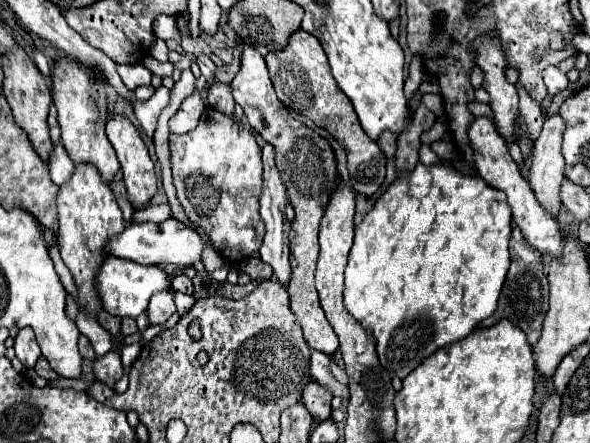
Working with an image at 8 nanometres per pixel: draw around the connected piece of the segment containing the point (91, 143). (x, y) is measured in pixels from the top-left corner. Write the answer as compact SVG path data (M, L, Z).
M60 59L52 67L52 95L58 109L58 123L62 129L62 143L74 163L92 163L98 167L102 181L110 183L120 171L120 163L112 143L106 137L106 87L92 69L82 67L78 61Z

